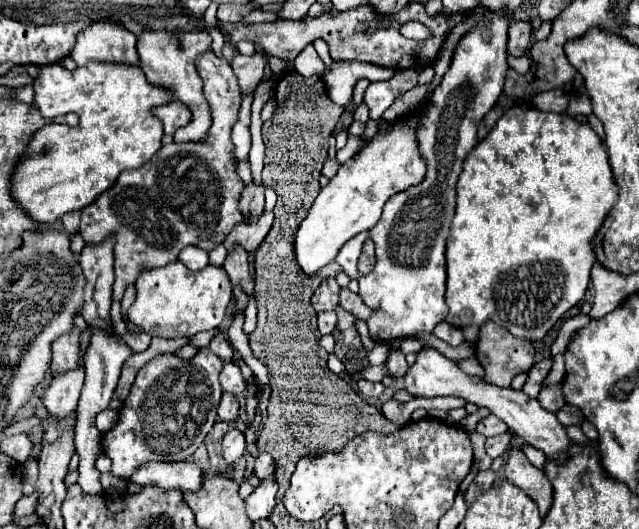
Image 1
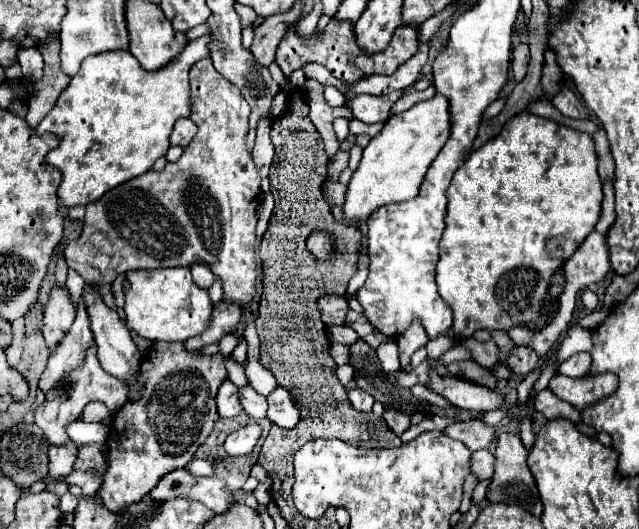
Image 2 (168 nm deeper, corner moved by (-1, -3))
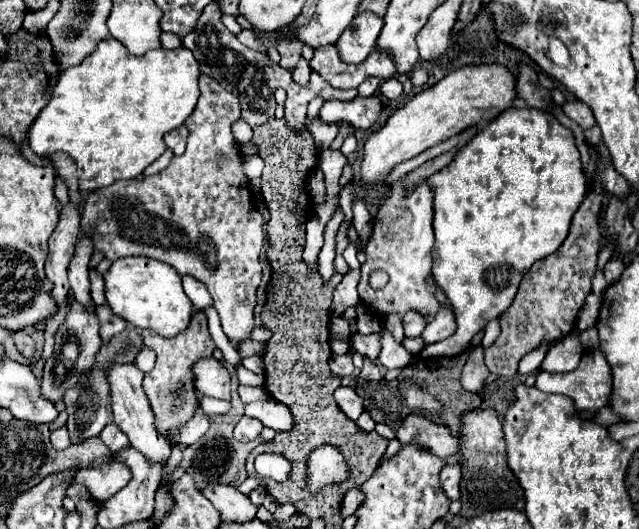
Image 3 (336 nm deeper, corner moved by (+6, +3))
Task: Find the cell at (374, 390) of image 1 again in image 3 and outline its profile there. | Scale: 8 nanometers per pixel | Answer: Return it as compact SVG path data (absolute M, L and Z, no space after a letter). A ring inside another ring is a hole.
M340 387L334 393L334 397L336 397L336 403L340 405L340 409L344 411L344 415L348 415L348 419L356 421L362 415L362 411L364 411L362 399L350 387Z

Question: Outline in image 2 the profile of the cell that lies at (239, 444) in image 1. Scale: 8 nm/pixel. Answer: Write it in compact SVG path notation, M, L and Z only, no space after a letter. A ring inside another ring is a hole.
M249 421L245 427L233 431L231 435L227 435L225 439L225 451L233 457L239 455L249 455L253 451L253 447L257 445L257 439L261 437L261 427L253 421Z

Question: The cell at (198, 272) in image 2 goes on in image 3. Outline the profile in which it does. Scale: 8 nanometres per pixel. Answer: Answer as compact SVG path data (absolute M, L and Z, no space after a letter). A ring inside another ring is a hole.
M184 275L182 277L182 285L184 285L184 293L188 295L188 299L192 301L192 305L200 311L212 307L212 297L208 295L208 289L204 287L204 283L196 281L194 277L190 275Z

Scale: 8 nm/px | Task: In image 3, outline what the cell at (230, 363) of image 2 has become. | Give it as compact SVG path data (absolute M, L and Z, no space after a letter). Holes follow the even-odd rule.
M240 385L238 393L240 393L240 399L245 404L252 403L252 401L266 401L268 399L266 389L262 389L262 387L244 387L244 385Z

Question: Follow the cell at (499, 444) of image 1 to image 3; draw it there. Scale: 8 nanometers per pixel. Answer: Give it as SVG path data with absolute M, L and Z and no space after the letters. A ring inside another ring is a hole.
M446 465L440 471L440 489L444 489L450 501L456 501L460 497L460 489L458 489L460 477L462 477L460 465Z

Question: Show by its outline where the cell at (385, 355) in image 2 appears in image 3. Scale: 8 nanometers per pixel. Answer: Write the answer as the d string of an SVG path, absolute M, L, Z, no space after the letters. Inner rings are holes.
M382 331L382 351L378 357L378 363L384 365L386 369L404 369L414 361L414 357L400 345L394 341L394 337L390 335L390 331Z

